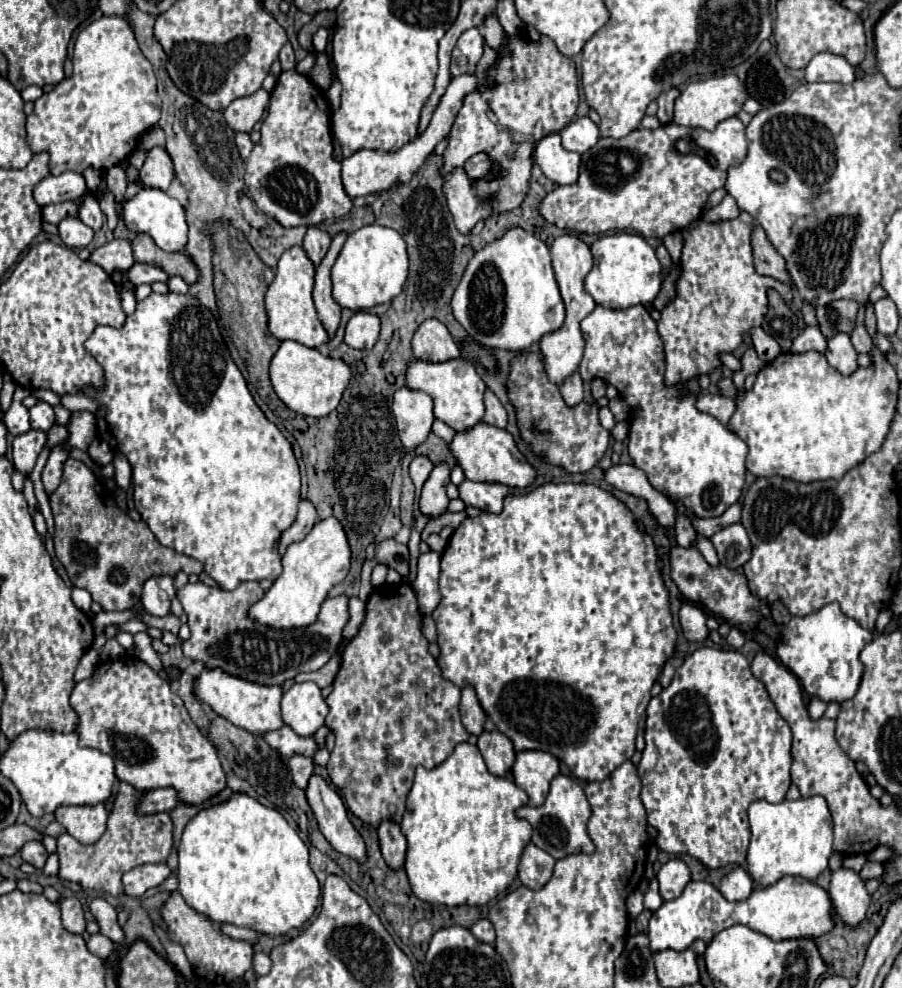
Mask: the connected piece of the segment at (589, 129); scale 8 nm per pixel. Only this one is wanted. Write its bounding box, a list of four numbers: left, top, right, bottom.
[561,117,599,153]

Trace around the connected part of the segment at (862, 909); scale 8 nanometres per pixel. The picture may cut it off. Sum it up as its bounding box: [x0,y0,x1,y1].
[829,867,869,925]

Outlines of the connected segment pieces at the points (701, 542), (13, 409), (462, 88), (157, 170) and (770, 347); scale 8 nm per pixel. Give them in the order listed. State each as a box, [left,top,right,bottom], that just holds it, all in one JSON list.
[[697,537,717,567],[3,386,31,435],[341,75,477,199],[139,147,175,191],[751,327,781,361]]

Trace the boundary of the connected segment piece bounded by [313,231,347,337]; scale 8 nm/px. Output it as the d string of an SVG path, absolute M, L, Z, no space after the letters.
M341 231L333 237L331 247L327 251L327 255L323 257L323 261L317 267L317 275L315 275L315 289L313 289L313 301L315 301L315 309L317 315L321 319L321 323L327 327L329 337L335 335L337 327L339 327L339 319L341 319L341 307L339 303L333 299L331 295L331 269L335 265L335 259L343 247L347 239L347 233Z

